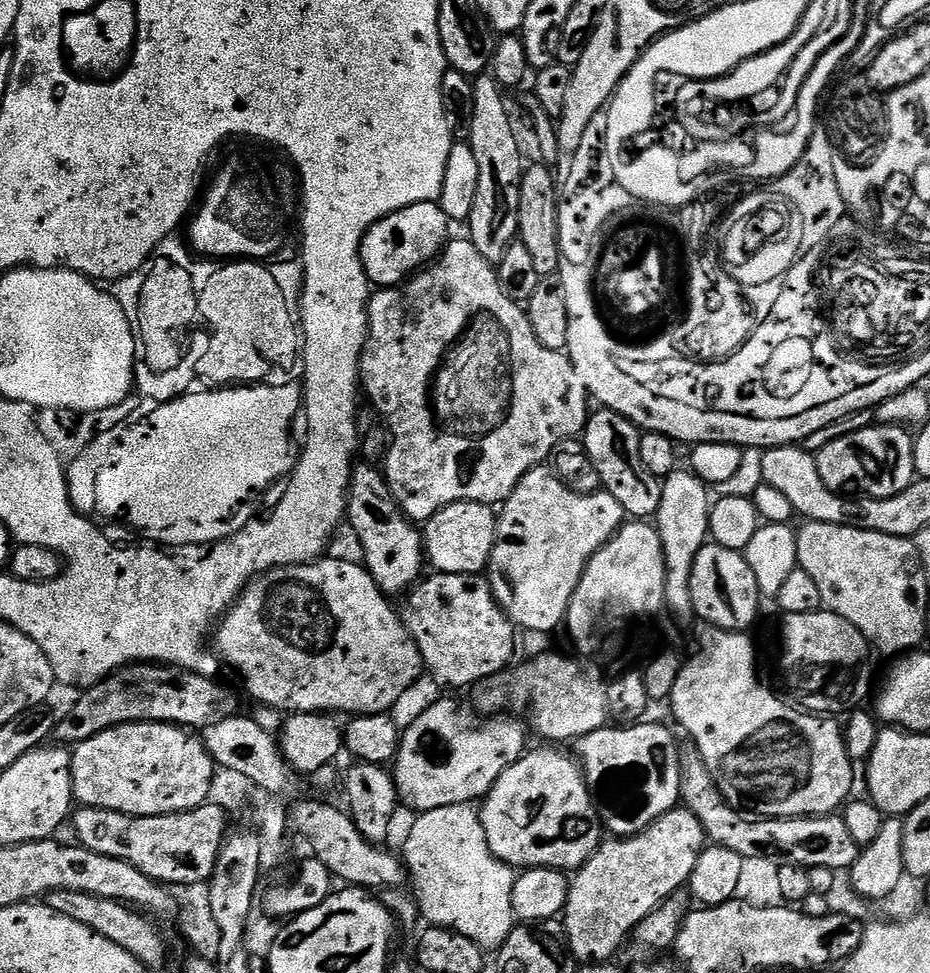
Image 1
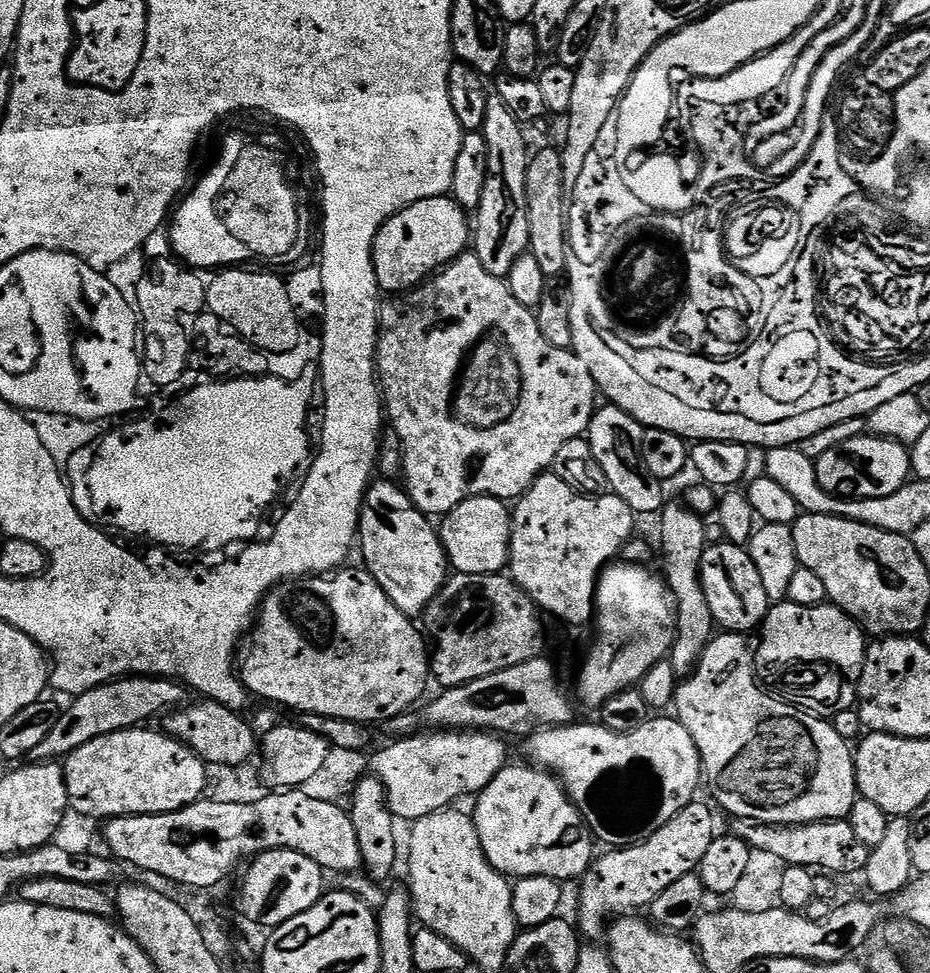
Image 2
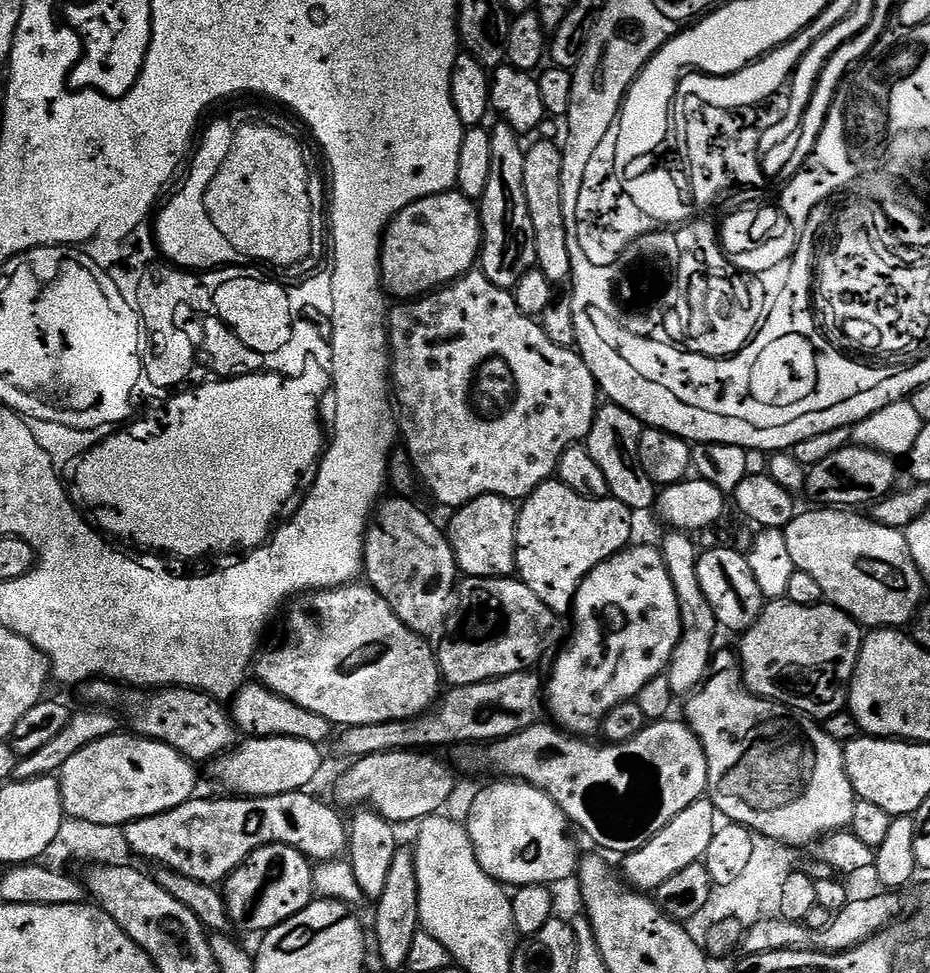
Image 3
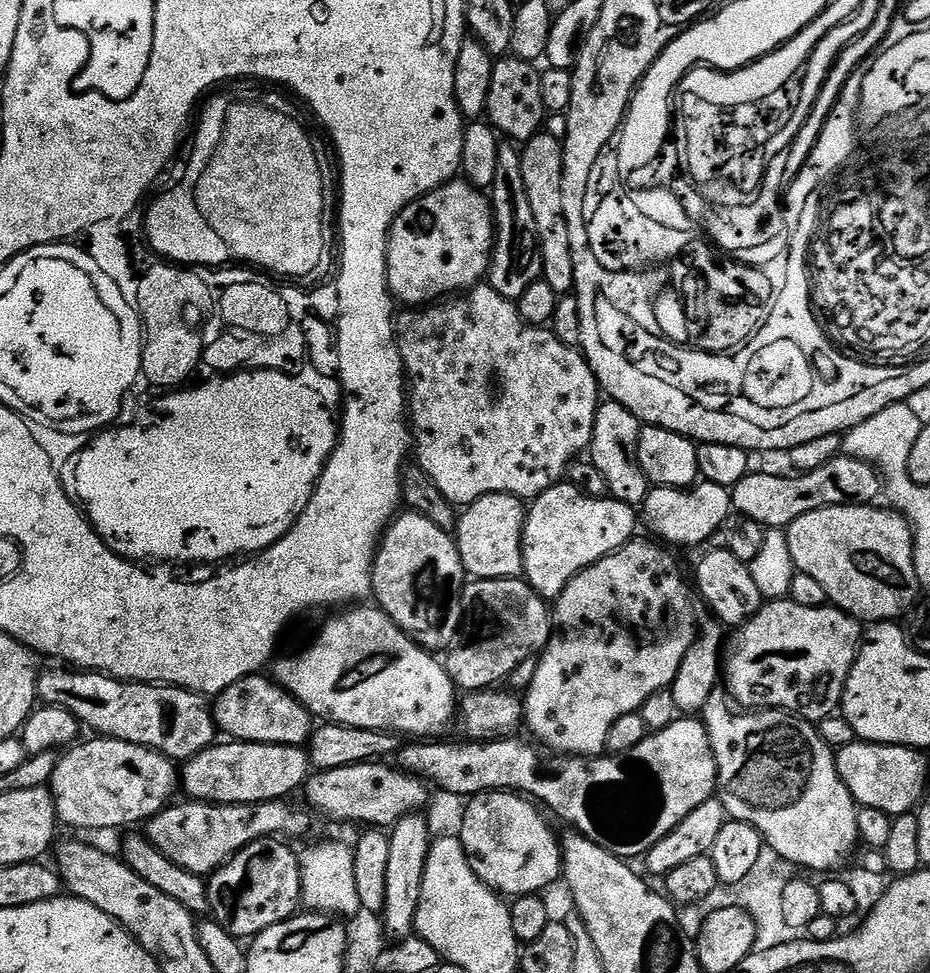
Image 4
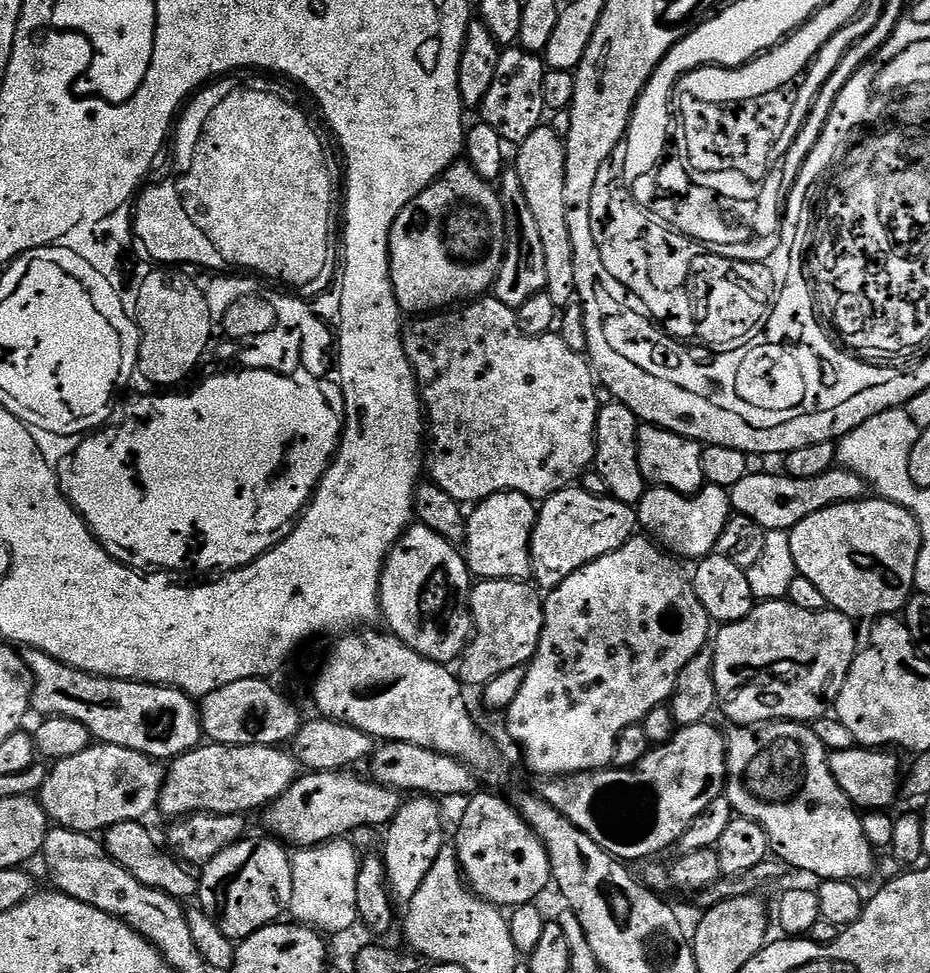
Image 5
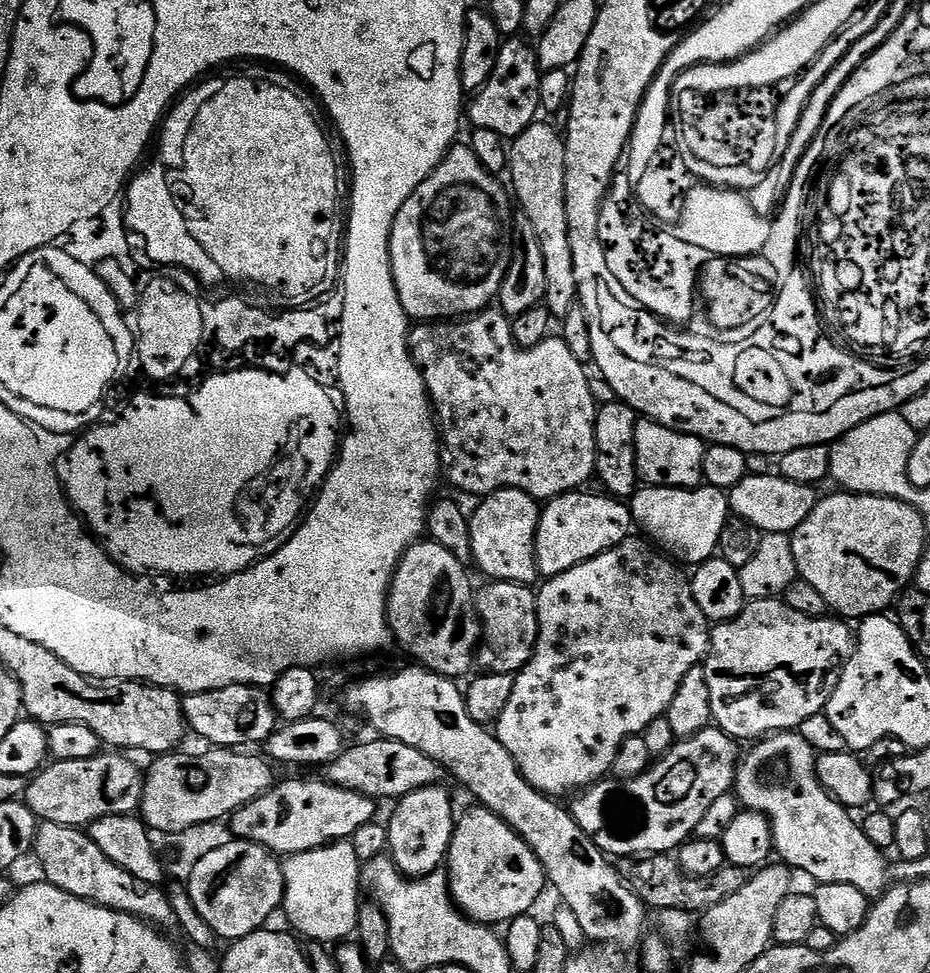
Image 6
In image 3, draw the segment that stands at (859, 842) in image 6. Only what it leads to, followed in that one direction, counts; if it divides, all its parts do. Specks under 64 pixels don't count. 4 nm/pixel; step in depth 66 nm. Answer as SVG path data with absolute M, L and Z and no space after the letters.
M717 651L712 657L711 675L708 679L687 697L684 708L683 719L686 721L692 733L698 737L700 744L704 748L706 754L706 762L708 763L708 790L707 799L712 801L712 805L716 807L717 813L725 821L742 824L745 828L753 833L765 835L768 839L774 839L778 843L787 846L801 846L800 844L815 845L816 841L821 840L824 836L829 836L831 832L843 832L851 825L854 818L854 806L857 802L857 795L850 786L850 778L846 774L846 766L844 765L844 750L841 741L836 741L828 732L823 732L819 728L817 721L813 717L796 711L786 704L778 704L774 700L764 700L760 696L753 696L747 691L742 683L742 672L738 667L738 656L735 651L720 652Z

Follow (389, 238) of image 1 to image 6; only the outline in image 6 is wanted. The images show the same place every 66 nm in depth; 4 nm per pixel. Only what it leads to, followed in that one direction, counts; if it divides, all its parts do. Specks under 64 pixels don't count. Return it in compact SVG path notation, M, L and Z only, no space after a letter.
M460 142L444 155L444 161L428 175L426 182L422 182L422 186L418 186L418 190L414 190L414 194L410 194L410 198L406 198L402 210L398 210L396 221L392 224L392 237L388 243L388 249L392 255L392 273L398 290L398 298L404 307L404 313L413 321L444 322L449 318L467 318L475 313L483 312L499 297L500 287L506 278L506 270L510 266L510 258L512 257L514 204L510 199L509 189L505 185L504 189L496 180L499 179L493 173L486 171L482 162L478 162L478 154L474 154L472 147L467 143Z

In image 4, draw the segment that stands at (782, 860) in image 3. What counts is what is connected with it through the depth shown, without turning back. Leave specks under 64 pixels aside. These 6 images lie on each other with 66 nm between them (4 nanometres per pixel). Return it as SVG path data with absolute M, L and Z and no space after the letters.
M765 845L762 848L758 861L752 868L750 875L740 885L717 885L714 891L707 896L700 904L691 904L688 907L680 908L677 911L679 918L679 930L690 941L695 941L700 936L702 926L706 918L712 912L720 909L740 908L746 910L754 918L756 926L756 942L753 952L766 953L776 946L790 944L794 941L803 940L806 930L802 927L790 927L783 917L783 877L774 874L768 866L775 865L780 860L780 855L772 847Z

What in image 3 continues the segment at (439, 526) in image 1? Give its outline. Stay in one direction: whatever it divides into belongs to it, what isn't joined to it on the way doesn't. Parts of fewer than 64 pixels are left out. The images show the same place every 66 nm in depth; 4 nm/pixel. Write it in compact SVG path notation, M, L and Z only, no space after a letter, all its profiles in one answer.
M479 496L451 513L446 535L452 543L456 567L465 577L507 576L516 572L516 518L518 508L505 496Z

